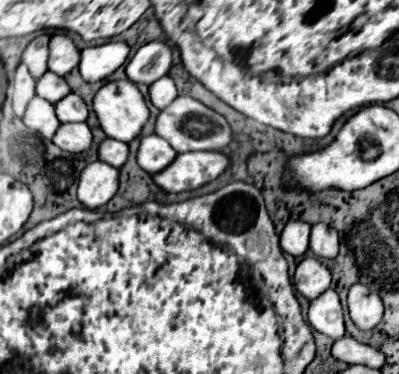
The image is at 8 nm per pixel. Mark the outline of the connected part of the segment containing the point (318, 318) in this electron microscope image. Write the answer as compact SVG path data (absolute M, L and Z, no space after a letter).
M328 288L324 294L320 294L316 300L310 302L308 322L314 330L334 340L340 340L344 336L342 306L340 306L338 294L332 288Z

